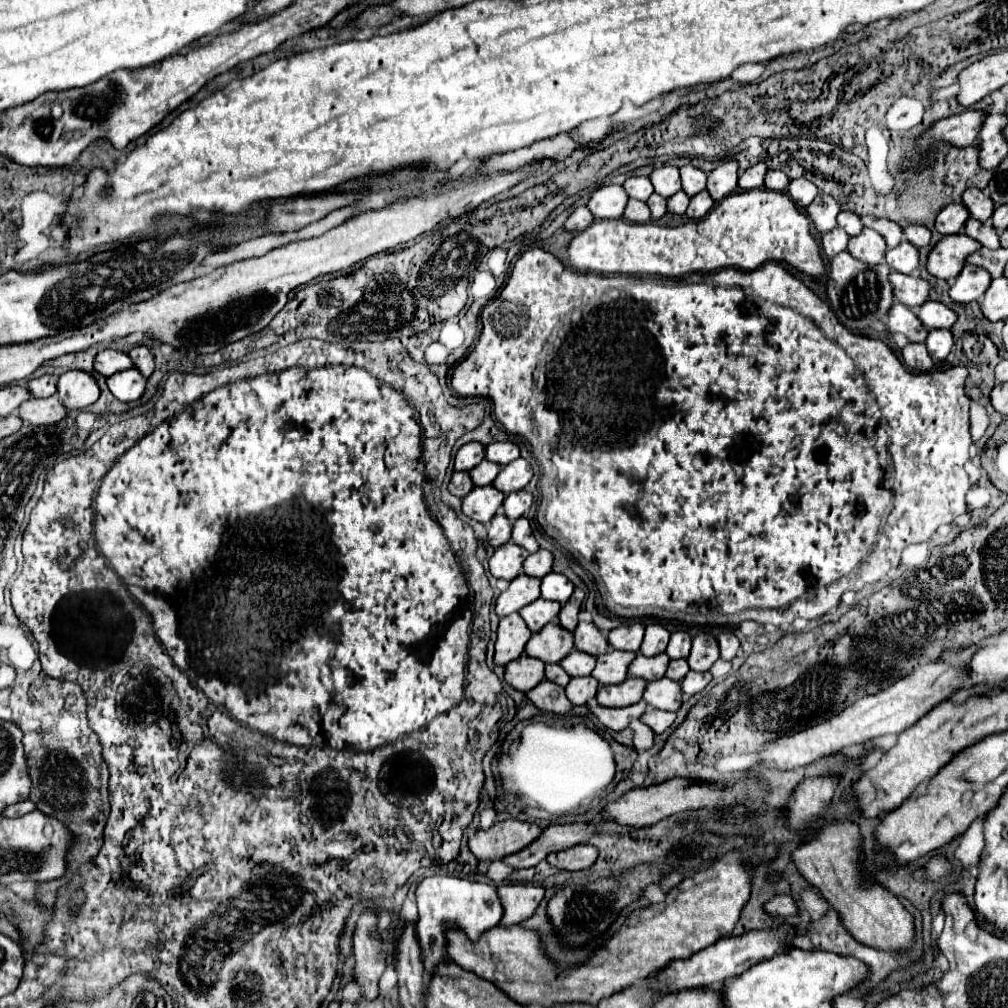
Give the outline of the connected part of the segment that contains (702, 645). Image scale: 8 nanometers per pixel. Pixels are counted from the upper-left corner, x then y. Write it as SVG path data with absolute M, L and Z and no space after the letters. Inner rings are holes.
M699 633L697 637L693 637L693 647L691 647L691 653L687 657L691 671L705 673L711 669L711 665L717 659L719 659L719 645L717 645L717 639L713 635Z

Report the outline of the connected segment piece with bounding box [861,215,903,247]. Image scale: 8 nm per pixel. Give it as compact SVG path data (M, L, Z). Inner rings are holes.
M867 215L867 217L861 217L861 221L863 221L865 227L869 227L869 229L877 231L879 235L883 235L887 247L897 247L903 239L903 229L897 223L889 221L889 219L879 219L879 217Z

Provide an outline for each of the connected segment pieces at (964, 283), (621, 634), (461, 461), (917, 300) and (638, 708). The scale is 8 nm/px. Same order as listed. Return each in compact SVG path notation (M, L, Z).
M965 265L949 287L949 297L955 303L979 301L991 283L991 275L975 265Z
M641 623L621 625L609 633L607 641L613 649L619 649L619 651L639 651L643 641L643 631L645 627Z
M467 443L463 445L455 459L453 459L453 467L455 471L471 471L475 465L479 465L483 461L483 455L485 455L485 447L481 443Z
M893 271L889 279L895 291L895 299L901 301L905 307L921 307L921 303L927 301L931 285L919 275L903 275Z
M645 701L629 705L629 707L619 707L619 709L607 709L601 705L587 705L589 711L603 723L605 729L609 731L623 731L633 719L639 719L645 711Z

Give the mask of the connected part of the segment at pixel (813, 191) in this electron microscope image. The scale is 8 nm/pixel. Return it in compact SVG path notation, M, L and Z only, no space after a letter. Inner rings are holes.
M793 179L787 187L787 195L795 201L795 205L799 207L807 207L815 197L817 197L819 189L807 181L807 179Z

